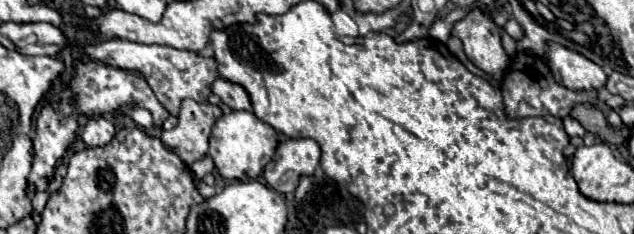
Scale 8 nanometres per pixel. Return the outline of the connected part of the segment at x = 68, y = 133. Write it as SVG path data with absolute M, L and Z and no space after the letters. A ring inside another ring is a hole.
M80 62L76 68L76 74L70 82L70 86L64 88L60 94L58 108L42 106L36 116L36 136L34 142L34 164L30 172L30 182L36 186L36 190L44 190L46 184L52 180L56 164L64 158L68 146L72 144L76 132L78 132L78 118L80 114L112 114L114 110L120 110L122 106L142 106L146 108L152 118L154 126L162 126L162 122L168 118L168 110L158 102L152 88L144 80L144 76L134 72L124 72L120 68L110 68L106 64L92 64L92 62Z

